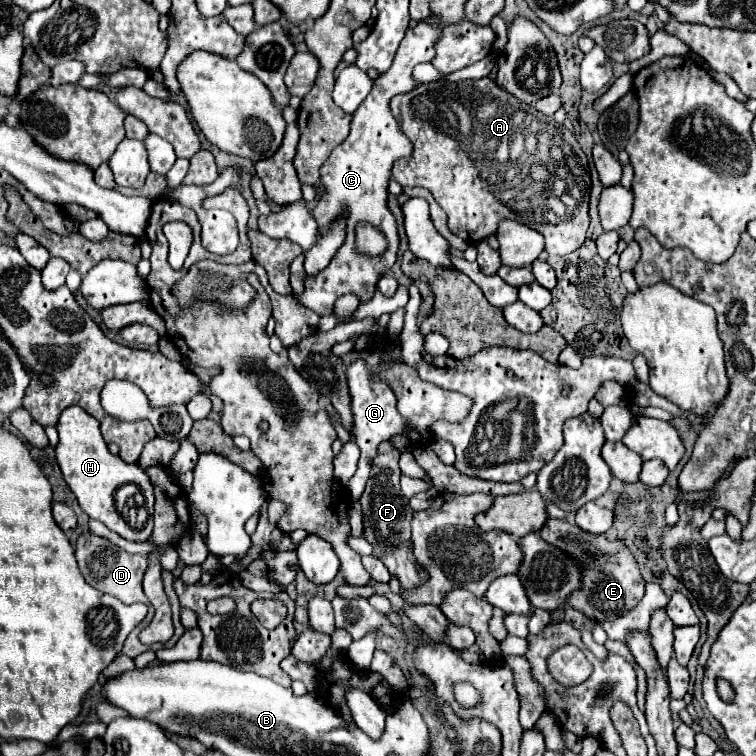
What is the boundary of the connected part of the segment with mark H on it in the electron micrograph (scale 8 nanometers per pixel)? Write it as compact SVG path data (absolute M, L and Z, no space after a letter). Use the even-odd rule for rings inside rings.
M70 406L60 414L58 420L58 434L60 434L60 442L56 446L56 460L60 464L60 470L64 474L64 480L68 482L70 490L76 494L78 504L82 506L82 510L90 516L100 520L102 524L106 524L110 530L118 532L122 538L130 540L130 542L146 542L152 534L152 512L154 512L154 488L148 480L148 474L144 472L144 468L140 468L138 464L126 464L120 456L110 454L102 434L100 434L100 426L98 420L92 418L88 412L84 412L80 406ZM124 484L136 484L142 494L144 494L145 504L150 518L146 521L145 528L142 530L132 530L126 520L116 512L114 506L114 492L124 486Z

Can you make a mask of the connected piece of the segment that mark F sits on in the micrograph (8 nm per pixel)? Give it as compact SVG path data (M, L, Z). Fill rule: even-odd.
M382 442L376 450L372 460L370 480L360 498L362 512L364 512L364 538L374 546L374 556L384 560L388 570L398 576L402 588L420 586L428 574L416 564L412 556L412 540L410 540L410 522L412 522L412 508L408 506L408 498L400 492L400 468L398 468L400 452L390 444Z

